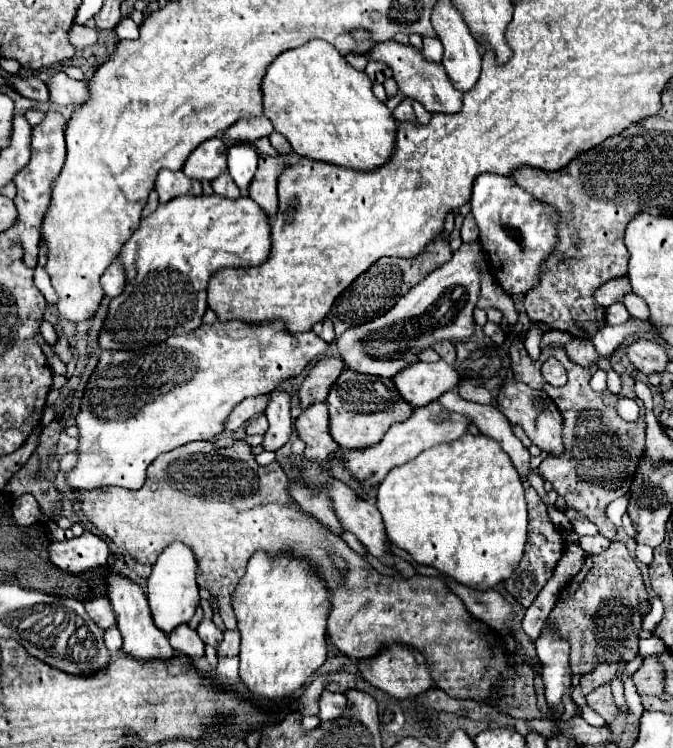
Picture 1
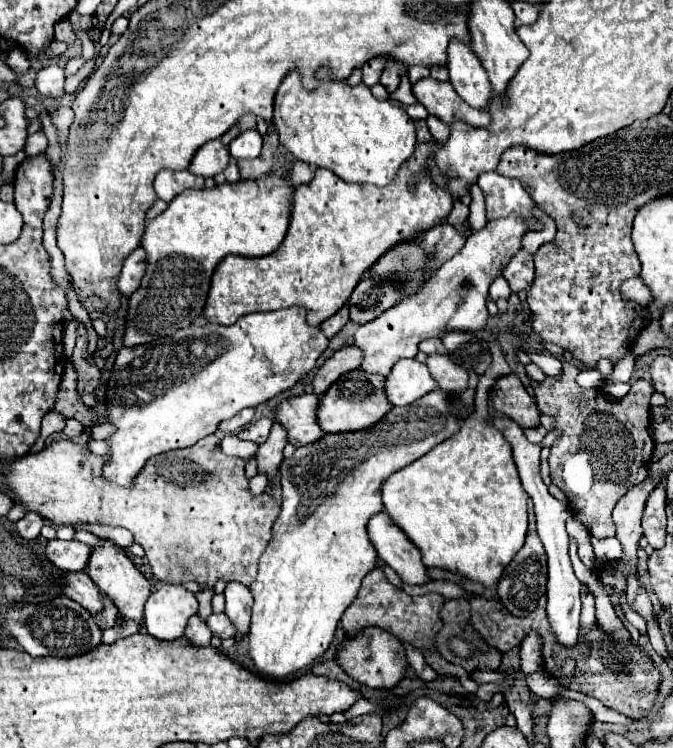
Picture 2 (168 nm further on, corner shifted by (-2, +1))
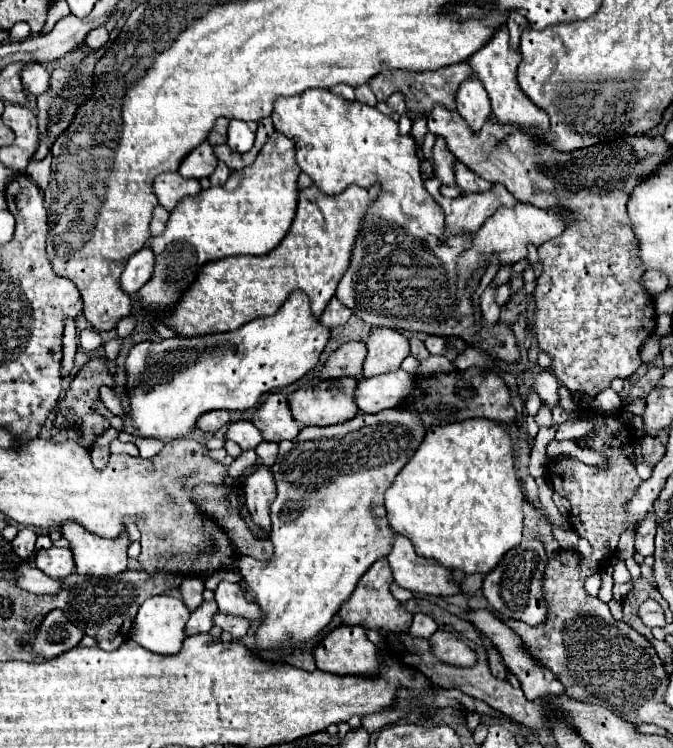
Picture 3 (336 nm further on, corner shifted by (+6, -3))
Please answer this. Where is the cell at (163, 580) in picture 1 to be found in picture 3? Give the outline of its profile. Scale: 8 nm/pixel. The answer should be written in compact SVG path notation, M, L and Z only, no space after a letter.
M164 594L152 596L140 606L130 638L154 654L178 654L182 648L182 642L186 638L184 626L188 622L188 618L190 618L190 610L184 606L184 602L180 598L164 596Z

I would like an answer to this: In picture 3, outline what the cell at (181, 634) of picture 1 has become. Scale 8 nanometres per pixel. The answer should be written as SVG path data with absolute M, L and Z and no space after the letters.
M204 600L198 610L192 612L188 624L186 624L186 634L200 634L200 632L210 632L214 626L214 614L218 612L218 604L214 600Z

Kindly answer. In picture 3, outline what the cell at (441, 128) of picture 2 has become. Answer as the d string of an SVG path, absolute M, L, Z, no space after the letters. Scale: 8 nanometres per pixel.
M436 138L436 144L434 144L434 162L436 162L436 176L442 180L442 184L456 186L454 170L452 170L454 156L448 154L446 144L444 144L442 138Z

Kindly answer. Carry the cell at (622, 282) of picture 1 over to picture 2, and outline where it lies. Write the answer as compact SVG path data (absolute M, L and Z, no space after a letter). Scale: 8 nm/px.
M638 276L636 278L628 278L626 282L622 282L620 284L620 294L622 294L622 298L632 300L632 302L636 302L640 306L650 304L650 290L646 290L646 284L640 282Z

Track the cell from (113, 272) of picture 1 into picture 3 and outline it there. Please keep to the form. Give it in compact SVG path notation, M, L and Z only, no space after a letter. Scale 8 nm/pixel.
M146 246L140 252L136 252L122 272L122 290L128 294L136 294L152 276L154 272L154 252Z

